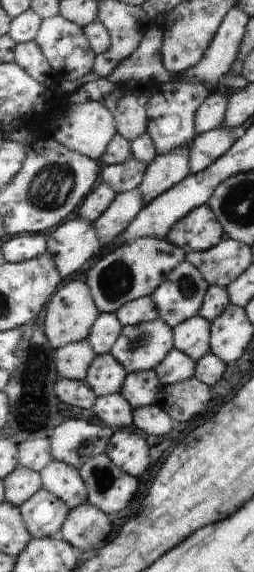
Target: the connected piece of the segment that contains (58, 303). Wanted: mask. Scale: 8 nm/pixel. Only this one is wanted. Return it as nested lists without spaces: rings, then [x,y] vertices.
[[[75,279],[57,291],[47,305],[47,310],[43,329],[50,345],[57,351],[75,342],[90,339],[92,329],[96,326],[97,320],[102,314],[93,295],[92,287],[83,279]]]

